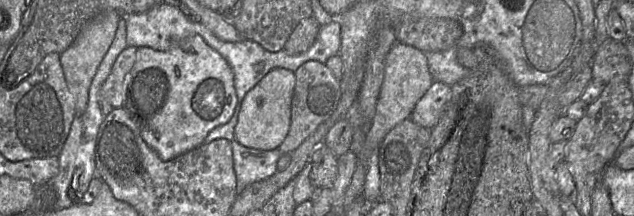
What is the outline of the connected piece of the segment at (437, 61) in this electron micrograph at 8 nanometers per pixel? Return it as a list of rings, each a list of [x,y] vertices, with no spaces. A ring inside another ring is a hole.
[[[452,48],[445,51],[425,53],[428,68],[434,81],[443,82],[452,86],[471,73],[456,63],[456,52],[457,51]]]

